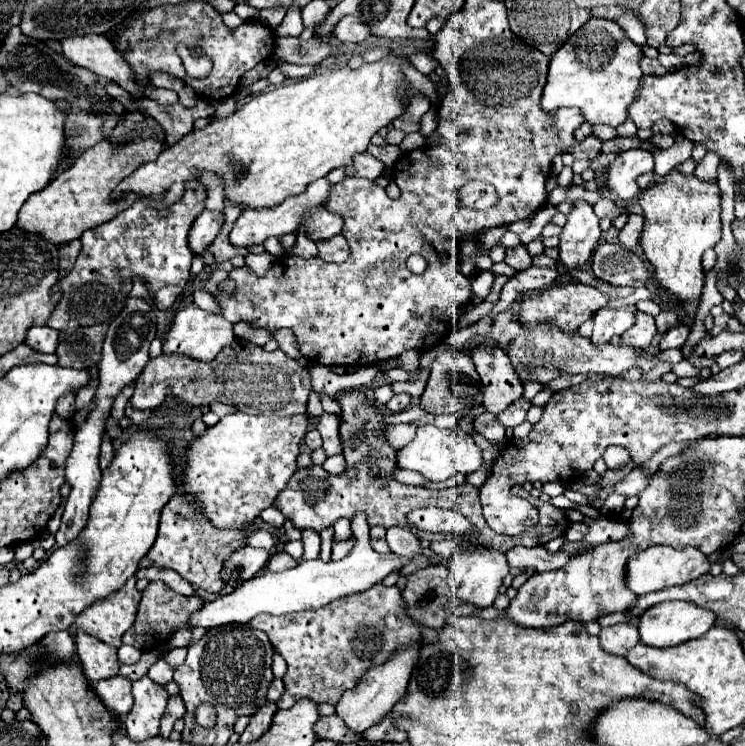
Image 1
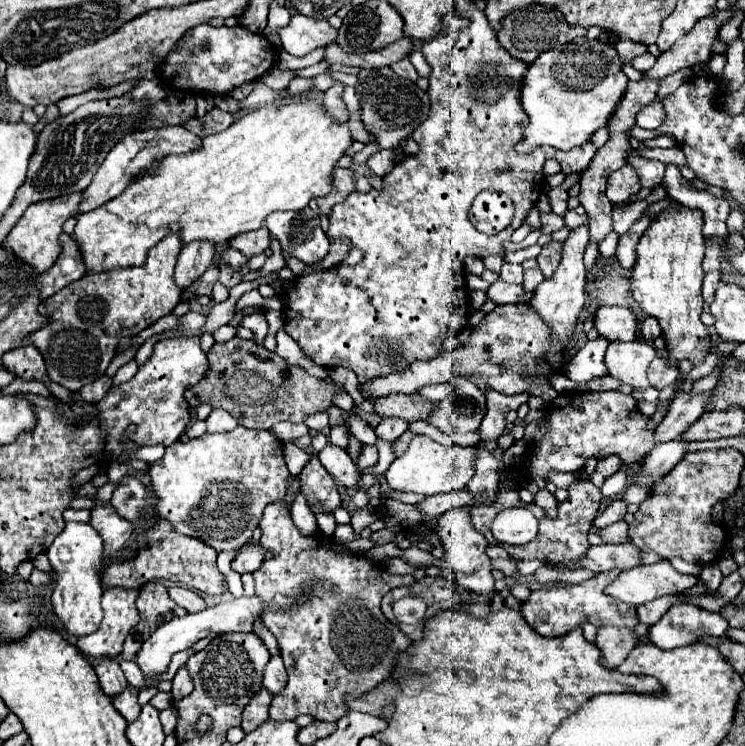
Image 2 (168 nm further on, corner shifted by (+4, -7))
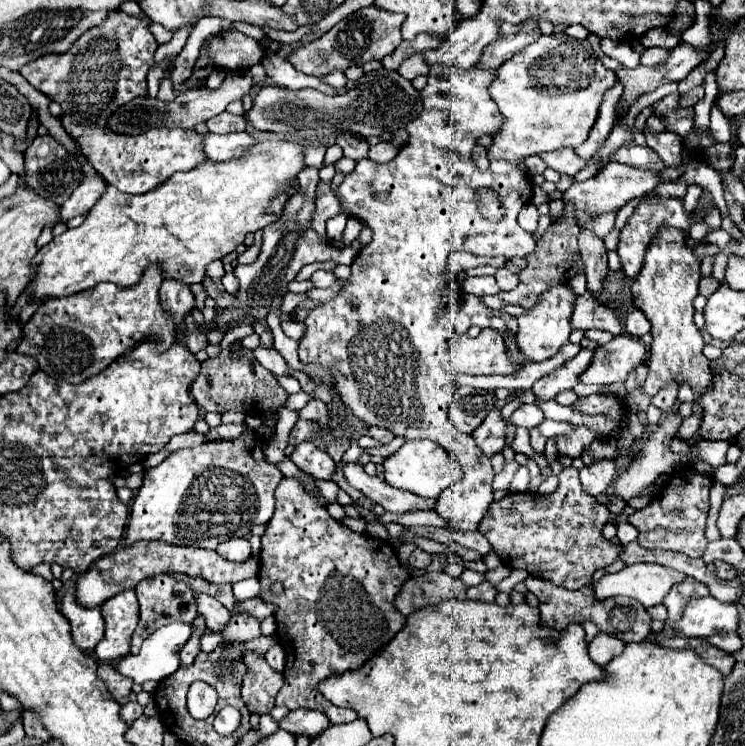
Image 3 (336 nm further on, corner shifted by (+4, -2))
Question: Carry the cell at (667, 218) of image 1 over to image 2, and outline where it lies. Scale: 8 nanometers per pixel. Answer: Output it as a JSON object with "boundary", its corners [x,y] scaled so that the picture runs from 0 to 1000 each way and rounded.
{"boundary":[[[910,273],[889,282],[883,292],[875,295],[854,332],[856,346],[848,367],[848,394],[854,408],[886,432],[894,466],[905,485],[923,480],[929,488],[937,488],[953,472],[953,445],[940,429],[945,413],[942,349],[948,338],[942,300],[945,290],[940,282],[915,279]]]}

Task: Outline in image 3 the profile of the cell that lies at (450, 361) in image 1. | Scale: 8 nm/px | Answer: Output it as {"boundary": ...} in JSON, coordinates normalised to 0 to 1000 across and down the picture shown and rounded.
{"boundary":[[[617,519],[609,527],[604,546],[601,546],[604,567],[620,580],[634,580],[660,551],[663,538],[666,538],[663,524]]]}

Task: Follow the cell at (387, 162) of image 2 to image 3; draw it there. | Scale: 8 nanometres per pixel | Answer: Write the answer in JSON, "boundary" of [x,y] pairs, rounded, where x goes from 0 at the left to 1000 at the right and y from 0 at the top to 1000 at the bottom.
{"boundary":[[[459,178],[451,192],[459,197],[462,202],[462,210],[467,213],[489,213],[494,210],[494,194],[491,194],[491,186],[483,184],[483,181],[472,181],[472,178]]]}

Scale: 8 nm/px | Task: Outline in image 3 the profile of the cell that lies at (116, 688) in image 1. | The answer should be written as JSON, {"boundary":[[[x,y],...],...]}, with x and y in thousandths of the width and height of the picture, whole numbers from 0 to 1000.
{"boundary":[[[177,929],[177,932],[174,932],[174,940],[161,950],[161,961],[164,961],[172,972],[177,972],[188,958],[191,958],[191,945],[183,940],[183,932]]]}

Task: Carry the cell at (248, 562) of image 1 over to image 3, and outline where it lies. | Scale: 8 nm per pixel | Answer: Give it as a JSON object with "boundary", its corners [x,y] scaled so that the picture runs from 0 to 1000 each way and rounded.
{"boundary":[[[306,723],[303,728],[295,728],[295,733],[290,733],[290,741],[306,752],[322,755],[338,744],[338,736],[333,723]]]}

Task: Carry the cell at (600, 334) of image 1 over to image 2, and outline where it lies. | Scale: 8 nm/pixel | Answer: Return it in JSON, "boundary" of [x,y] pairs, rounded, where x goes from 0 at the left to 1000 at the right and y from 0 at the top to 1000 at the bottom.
{"boundary":[[[803,450],[800,456],[789,456],[773,477],[762,488],[760,504],[773,509],[773,512],[789,512],[795,507],[805,507],[813,501],[813,488],[811,488],[811,475],[816,466],[816,453]]]}

